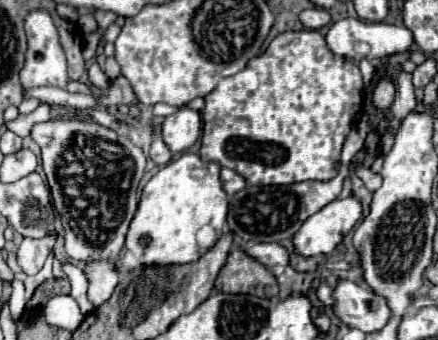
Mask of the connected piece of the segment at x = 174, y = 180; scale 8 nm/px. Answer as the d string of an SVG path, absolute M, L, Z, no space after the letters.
M184 153L146 183L126 235L126 249L140 265L192 263L216 244L228 215L228 193L222 189L220 169L220 163L204 163L198 153Z

